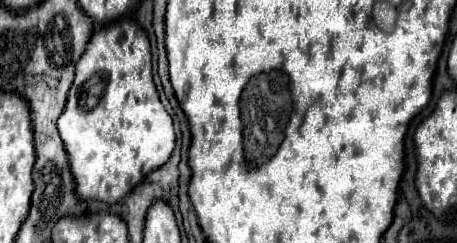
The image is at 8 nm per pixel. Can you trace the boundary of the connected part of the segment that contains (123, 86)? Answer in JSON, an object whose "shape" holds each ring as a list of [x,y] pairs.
{"shape":[[[122,17],[114,21],[114,25],[104,25],[102,29],[94,31],[84,55],[76,65],[76,79],[68,93],[66,109],[56,125],[70,157],[76,193],[82,199],[116,203],[152,169],[158,169],[170,159],[176,141],[172,119],[160,103],[156,85],[152,81],[152,53],[148,35],[134,19]]]}

